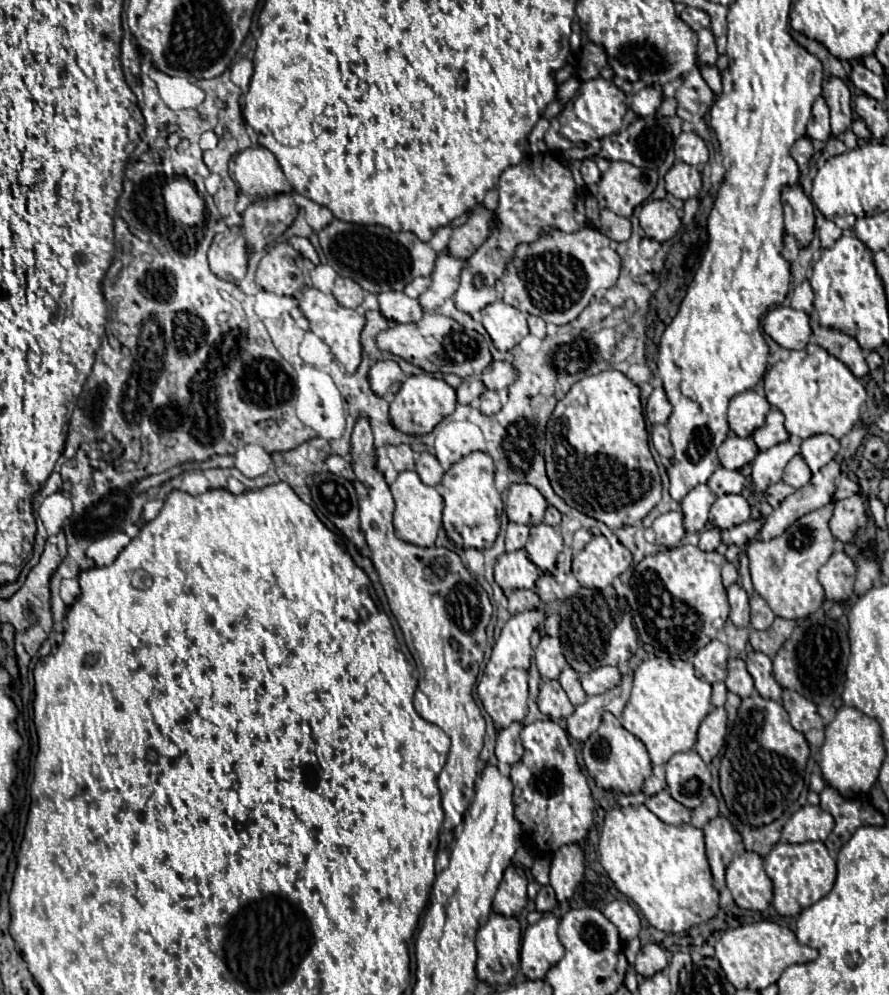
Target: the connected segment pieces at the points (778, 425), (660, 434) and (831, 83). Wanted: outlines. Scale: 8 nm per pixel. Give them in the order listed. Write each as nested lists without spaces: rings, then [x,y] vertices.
[[[770,409],[768,417],[766,417],[766,423],[754,431],[752,439],[756,441],[758,449],[768,449],[776,443],[782,443],[788,439],[788,431],[784,429],[784,417],[778,409]]]
[[[654,425],[652,427],[652,445],[662,457],[672,459],[672,445],[670,445],[670,435],[668,435],[666,425]]]
[[[830,77],[824,81],[824,93],[830,107],[830,121],[832,121],[832,135],[844,133],[852,123],[852,107],[850,107],[850,91],[846,81],[840,77]]]

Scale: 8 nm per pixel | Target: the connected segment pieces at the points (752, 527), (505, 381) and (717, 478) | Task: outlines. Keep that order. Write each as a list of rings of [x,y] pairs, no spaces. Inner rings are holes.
[[[746,521],[746,523],[742,523],[742,525],[736,525],[734,529],[726,529],[726,531],[722,531],[722,541],[726,543],[726,545],[730,545],[730,543],[734,543],[734,545],[738,545],[738,547],[742,547],[742,545],[746,545],[750,539],[754,539],[756,537],[756,533],[760,531],[760,525],[762,525],[762,521]]]
[[[492,361],[482,373],[482,383],[494,391],[510,387],[516,379],[518,379],[518,369],[510,361]]]
[[[718,467],[712,477],[708,479],[710,489],[716,495],[726,495],[726,493],[742,493],[746,487],[746,477],[740,471],[730,471],[726,467]]]

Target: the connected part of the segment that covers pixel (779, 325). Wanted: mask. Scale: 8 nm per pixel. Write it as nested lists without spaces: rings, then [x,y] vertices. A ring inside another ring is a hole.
[[[792,307],[772,309],[764,317],[762,327],[784,349],[804,349],[812,339],[812,329],[806,313]]]

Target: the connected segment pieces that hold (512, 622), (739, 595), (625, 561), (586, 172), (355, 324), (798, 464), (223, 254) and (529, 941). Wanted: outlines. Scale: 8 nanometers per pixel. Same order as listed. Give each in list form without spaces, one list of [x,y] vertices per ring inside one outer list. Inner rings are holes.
[[[542,607],[526,613],[516,613],[502,627],[502,633],[492,649],[492,657],[484,669],[484,677],[478,683],[478,697],[486,709],[486,713],[494,719],[496,729],[508,727],[512,721],[522,721],[528,713],[528,669],[530,669],[530,635],[538,629],[546,619]]]
[[[734,583],[728,587],[728,601],[730,601],[730,621],[736,627],[748,627],[750,625],[748,595],[740,583]]]
[[[596,535],[590,539],[590,543],[574,555],[572,559],[572,573],[578,579],[582,587],[590,589],[604,589],[608,587],[616,577],[620,577],[628,567],[632,565],[632,553],[620,542],[617,543],[617,551],[610,546],[608,539],[604,535]]]
[[[584,159],[584,161],[582,161],[580,173],[582,173],[582,179],[584,179],[586,185],[594,185],[594,183],[598,183],[600,177],[602,177],[602,173],[598,171],[598,167],[596,167],[596,163],[594,163],[592,159]]]
[[[304,289],[302,295],[298,297],[300,309],[304,311],[306,319],[310,321],[310,329],[314,335],[318,335],[336,355],[336,359],[344,365],[344,369],[352,375],[356,373],[360,361],[362,361],[362,343],[360,343],[360,333],[366,325],[366,317],[360,315],[356,309],[346,309],[342,307],[332,293],[322,293],[318,289]]]
[[[796,455],[796,457],[786,465],[782,481],[786,481],[788,485],[792,485],[794,489],[800,489],[800,487],[804,487],[804,485],[810,481],[810,475],[812,475],[812,473],[810,473],[806,461],[802,461],[802,457]]]
[[[228,227],[226,233],[218,233],[208,251],[212,273],[234,283],[238,283],[246,275],[248,257],[250,249],[240,227]]]
[[[544,913],[542,919],[530,925],[522,939],[522,973],[528,979],[542,979],[546,971],[564,957],[564,945],[558,939],[558,917]]]

